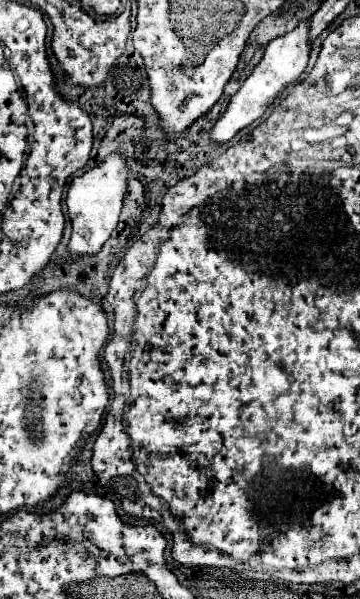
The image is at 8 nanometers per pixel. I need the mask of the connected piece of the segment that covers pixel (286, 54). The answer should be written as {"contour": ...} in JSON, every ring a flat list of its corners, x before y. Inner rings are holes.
{"contour":[[300,21,294,31,286,33,282,37,276,37,276,39,272,39,268,43,260,65,244,81,240,91,230,99,228,109,224,111,224,115,214,123,214,127,210,131,210,139,216,145,228,143,240,129,244,129,250,123,254,123,256,119,260,119,266,113,266,109,276,101,276,97,304,73,304,69,308,65,308,55,310,55,310,47,306,43,306,39,308,39,308,23,310,21]]}

